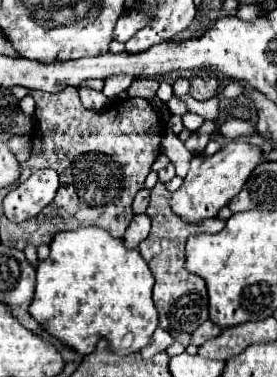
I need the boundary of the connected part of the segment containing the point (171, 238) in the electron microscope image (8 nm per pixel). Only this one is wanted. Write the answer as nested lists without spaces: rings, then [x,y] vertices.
[[[157,182],[155,188],[151,190],[151,202],[147,208],[147,214],[153,220],[153,228],[151,228],[151,234],[139,244],[139,252],[155,276],[153,302],[159,312],[159,326],[163,330],[167,330],[171,336],[177,336],[181,332],[191,334],[201,322],[207,320],[207,286],[205,286],[203,278],[191,274],[185,268],[187,238],[191,234],[199,234],[205,230],[221,230],[223,220],[207,218],[197,224],[189,224],[171,212],[169,198],[171,198],[171,192],[161,182]]]

